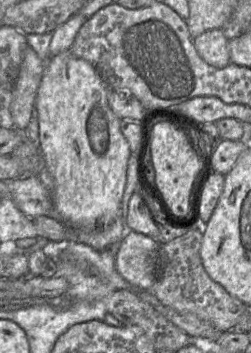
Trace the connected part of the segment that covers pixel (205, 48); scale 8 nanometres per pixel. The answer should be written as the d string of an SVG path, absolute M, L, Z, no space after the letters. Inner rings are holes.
M220 29L206 31L194 38L199 56L215 68L224 68L231 63L228 42Z

